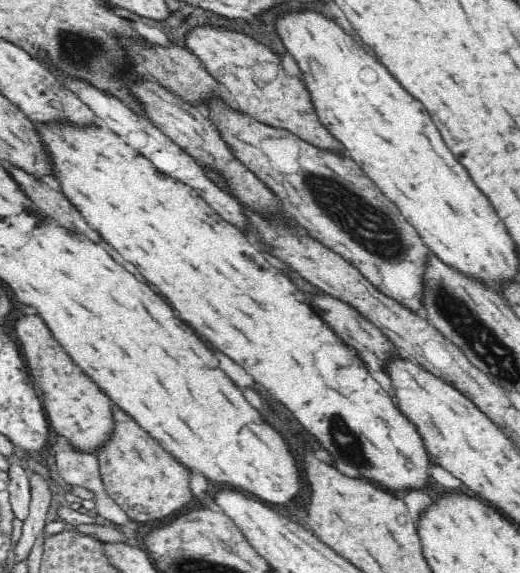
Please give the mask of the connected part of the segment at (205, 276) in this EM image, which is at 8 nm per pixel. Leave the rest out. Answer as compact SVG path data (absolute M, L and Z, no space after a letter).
M53 119L46 123L36 121L34 125L40 142L48 149L52 173L58 179L62 193L82 213L88 225L168 297L170 305L180 313L180 319L198 333L204 333L204 339L224 351L238 365L244 365L254 381L260 381L276 401L284 403L302 427L314 435L330 455L334 455L338 471L348 477L372 479L392 491L422 489L428 483L426 467L430 459L424 443L420 443L416 427L404 419L395 400L392 401L393 397L368 377L356 350L344 351L344 343L340 343L340 337L336 337L315 313L306 301L306 293L298 290L296 284L259 251L242 230L212 209L192 186L156 169L147 157L124 143L122 137L110 128L94 123L74 125Z

